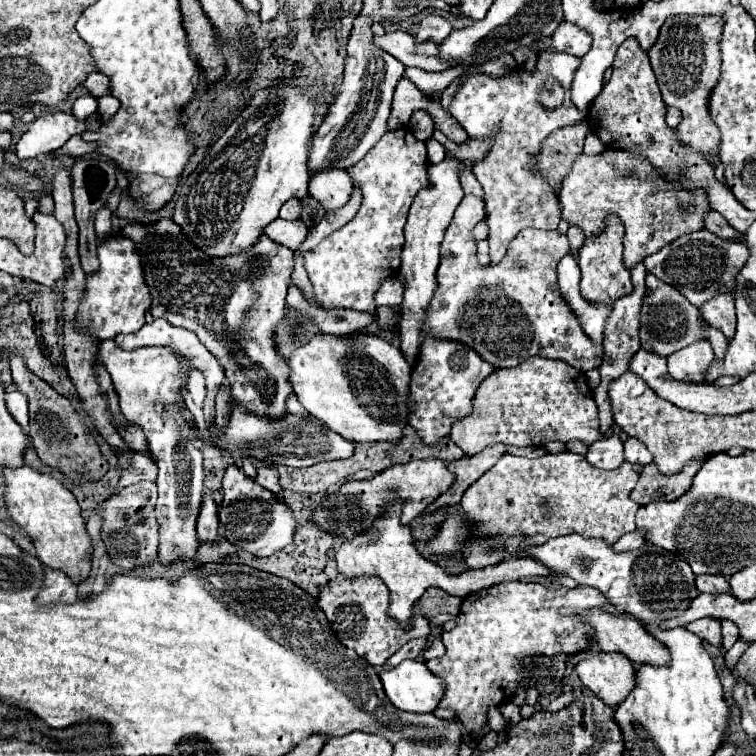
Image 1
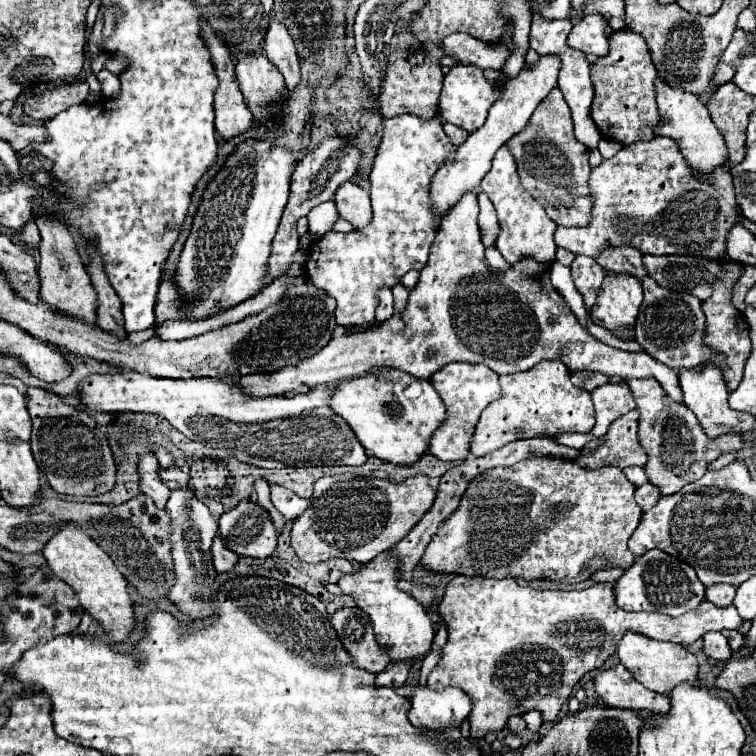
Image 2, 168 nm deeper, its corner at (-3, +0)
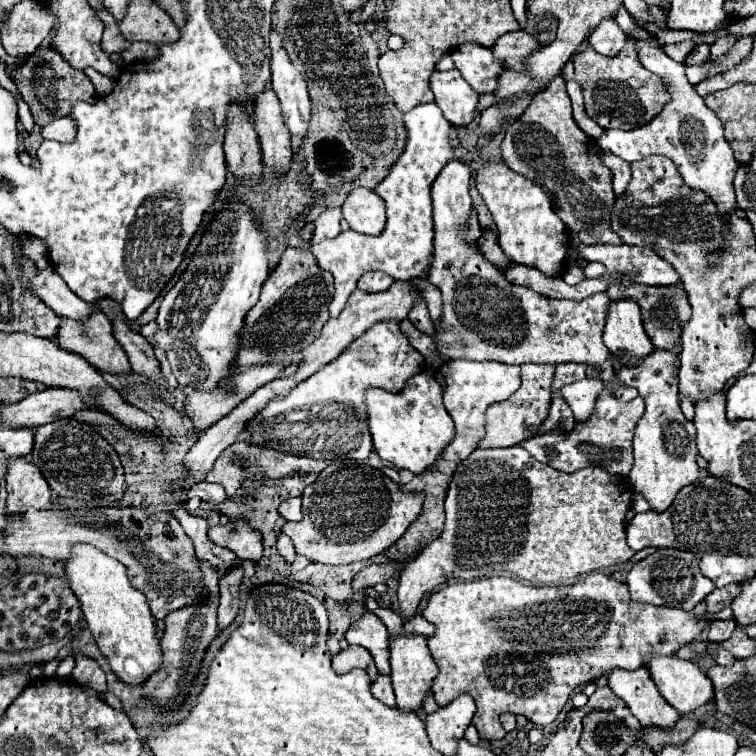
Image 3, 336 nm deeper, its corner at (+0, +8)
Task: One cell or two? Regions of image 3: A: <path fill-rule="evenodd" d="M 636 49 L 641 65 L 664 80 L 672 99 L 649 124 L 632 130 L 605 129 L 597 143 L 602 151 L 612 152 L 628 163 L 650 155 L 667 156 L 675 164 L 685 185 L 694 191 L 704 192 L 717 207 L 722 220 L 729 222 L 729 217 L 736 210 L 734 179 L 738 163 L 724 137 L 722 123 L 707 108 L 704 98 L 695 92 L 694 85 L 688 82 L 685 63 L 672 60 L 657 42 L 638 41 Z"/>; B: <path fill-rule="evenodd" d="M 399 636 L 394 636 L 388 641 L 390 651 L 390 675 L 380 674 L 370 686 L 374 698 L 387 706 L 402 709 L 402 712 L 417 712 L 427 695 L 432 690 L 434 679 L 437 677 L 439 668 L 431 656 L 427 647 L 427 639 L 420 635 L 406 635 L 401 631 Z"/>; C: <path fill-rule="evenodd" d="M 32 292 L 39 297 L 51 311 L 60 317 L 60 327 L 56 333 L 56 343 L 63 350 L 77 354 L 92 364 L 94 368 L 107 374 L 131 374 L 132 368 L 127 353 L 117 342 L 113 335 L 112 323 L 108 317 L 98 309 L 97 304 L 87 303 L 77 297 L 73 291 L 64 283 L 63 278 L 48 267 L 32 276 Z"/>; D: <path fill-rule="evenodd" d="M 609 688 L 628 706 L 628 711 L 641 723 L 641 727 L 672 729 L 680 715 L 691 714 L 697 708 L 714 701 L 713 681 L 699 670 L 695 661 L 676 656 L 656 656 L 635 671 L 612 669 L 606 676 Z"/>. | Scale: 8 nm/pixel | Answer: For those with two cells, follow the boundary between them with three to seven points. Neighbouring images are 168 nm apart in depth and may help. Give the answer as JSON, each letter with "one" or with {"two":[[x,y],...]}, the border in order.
{"A":"one","B":{"two":[[390,675],[393,691],[396,706]]},"C":{"two":[[94,304],[90,316],[85,320],[60,317]]},"D":{"two":[[646,666],[650,678],[660,695],[679,715]]}}

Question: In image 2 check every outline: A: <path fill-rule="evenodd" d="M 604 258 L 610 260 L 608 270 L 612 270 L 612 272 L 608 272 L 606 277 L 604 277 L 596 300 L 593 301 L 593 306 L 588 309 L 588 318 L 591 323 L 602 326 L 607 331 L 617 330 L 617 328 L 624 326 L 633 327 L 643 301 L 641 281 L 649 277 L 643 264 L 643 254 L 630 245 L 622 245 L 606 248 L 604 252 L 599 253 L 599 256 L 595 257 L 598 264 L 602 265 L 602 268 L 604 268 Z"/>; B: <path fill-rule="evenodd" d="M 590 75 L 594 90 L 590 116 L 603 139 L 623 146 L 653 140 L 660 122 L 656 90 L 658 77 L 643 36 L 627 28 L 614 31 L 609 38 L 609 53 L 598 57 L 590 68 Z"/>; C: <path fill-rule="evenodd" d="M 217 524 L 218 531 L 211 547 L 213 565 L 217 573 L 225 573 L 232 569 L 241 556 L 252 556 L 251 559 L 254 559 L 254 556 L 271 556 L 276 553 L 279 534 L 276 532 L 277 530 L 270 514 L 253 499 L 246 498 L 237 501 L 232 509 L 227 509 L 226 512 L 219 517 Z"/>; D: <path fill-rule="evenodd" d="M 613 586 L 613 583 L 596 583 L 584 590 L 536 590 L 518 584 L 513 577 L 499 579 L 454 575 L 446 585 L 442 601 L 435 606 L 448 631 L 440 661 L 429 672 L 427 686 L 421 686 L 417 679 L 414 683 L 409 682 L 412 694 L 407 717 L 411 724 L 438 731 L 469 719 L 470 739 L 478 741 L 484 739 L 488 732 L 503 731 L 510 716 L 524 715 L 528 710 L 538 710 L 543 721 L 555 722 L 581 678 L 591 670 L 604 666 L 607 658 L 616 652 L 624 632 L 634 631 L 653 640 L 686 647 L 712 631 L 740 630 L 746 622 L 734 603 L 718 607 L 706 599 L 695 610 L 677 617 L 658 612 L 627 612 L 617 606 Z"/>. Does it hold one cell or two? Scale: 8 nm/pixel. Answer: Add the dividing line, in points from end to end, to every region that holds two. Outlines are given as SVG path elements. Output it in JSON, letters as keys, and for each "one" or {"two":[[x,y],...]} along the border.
{"A":{"two":[[612,272],[627,271],[641,280]]},"B":"one","C":{"two":[[218,532],[223,543],[238,557]]},"D":{"two":[[427,685],[433,689],[449,685],[459,687],[470,700],[469,718]]}}

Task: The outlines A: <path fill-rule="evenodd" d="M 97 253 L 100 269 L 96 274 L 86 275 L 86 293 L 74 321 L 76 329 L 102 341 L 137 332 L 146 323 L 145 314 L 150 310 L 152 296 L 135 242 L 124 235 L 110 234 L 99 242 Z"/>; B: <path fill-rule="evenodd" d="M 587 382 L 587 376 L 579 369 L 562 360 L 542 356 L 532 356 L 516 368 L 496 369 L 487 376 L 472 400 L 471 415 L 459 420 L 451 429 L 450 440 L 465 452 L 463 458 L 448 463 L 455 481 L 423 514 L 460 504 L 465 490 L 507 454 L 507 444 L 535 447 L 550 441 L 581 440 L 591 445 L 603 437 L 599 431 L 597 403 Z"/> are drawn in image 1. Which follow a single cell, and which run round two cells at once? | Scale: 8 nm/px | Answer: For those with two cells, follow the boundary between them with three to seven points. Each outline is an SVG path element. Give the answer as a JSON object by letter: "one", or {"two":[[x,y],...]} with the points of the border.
{"A":"one","B":{"two":[[506,445],[502,442],[497,442],[488,445],[476,453],[465,455]]}}

